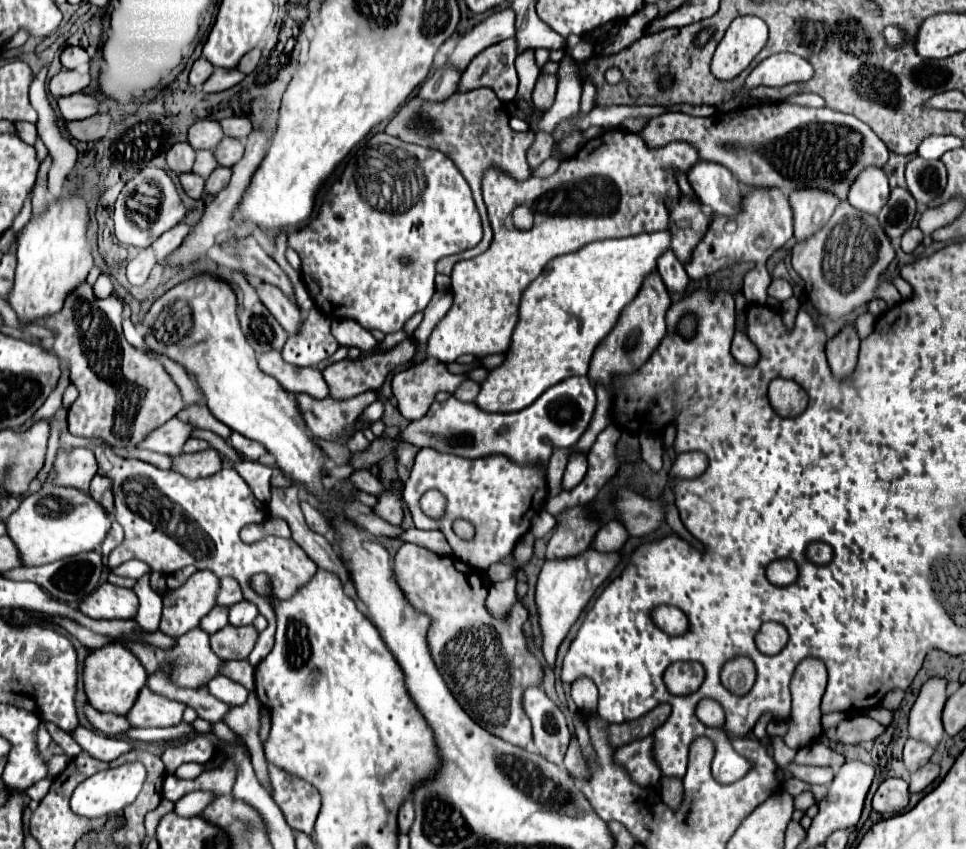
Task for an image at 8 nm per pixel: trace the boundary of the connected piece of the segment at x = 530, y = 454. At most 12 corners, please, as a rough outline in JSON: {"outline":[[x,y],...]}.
{"outline":[[587,376],[554,385],[516,413],[434,401],[396,439],[352,453],[378,465],[400,443],[460,457],[548,461],[590,425]]}

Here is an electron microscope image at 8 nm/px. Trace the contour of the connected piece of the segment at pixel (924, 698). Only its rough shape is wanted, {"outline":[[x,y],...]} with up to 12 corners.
{"outline":[[946,679],[922,685],[910,709],[910,737],[932,747],[944,735]]}

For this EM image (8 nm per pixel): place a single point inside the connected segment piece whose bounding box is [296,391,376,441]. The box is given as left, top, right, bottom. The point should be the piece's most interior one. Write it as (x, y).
(328, 418)

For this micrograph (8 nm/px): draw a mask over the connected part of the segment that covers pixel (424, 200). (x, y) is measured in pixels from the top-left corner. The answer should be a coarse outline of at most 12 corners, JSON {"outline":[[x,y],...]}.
{"outline":[[376,133],[288,235],[316,307],[394,333],[478,245],[450,157]]}

